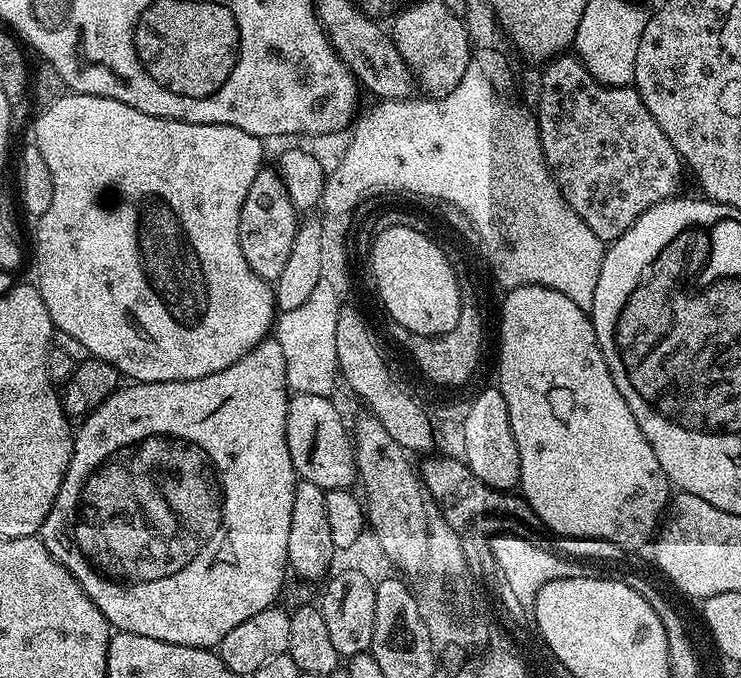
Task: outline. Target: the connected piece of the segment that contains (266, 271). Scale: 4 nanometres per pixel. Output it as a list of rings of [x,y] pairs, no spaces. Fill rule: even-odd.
[[[261,169],[239,211],[239,246],[251,272],[269,282],[276,281],[286,266],[299,225],[297,210],[286,194],[279,173],[275,169]]]

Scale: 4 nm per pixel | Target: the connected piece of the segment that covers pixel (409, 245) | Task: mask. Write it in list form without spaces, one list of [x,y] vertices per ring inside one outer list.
[[[394,225],[372,241],[372,276],[389,318],[414,336],[441,336],[454,330],[460,314],[458,278],[436,240],[427,232]]]

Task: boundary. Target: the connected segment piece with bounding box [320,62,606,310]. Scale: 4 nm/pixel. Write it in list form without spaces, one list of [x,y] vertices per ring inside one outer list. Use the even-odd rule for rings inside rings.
[[[474,62],[466,70],[466,74],[462,74],[462,82],[458,82],[458,86],[454,86],[454,90],[450,90],[450,94],[439,98],[425,99],[423,101],[425,104],[415,104],[415,99],[412,98],[407,100],[377,99],[373,108],[366,109],[367,107],[365,107],[357,115],[349,137],[344,164],[337,171],[338,176],[344,176],[344,179],[342,182],[330,183],[330,188],[324,188],[320,203],[321,209],[324,208],[337,220],[344,220],[346,209],[351,208],[353,202],[360,204],[363,192],[376,192],[379,188],[389,188],[392,192],[413,192],[419,198],[428,196],[445,200],[453,203],[473,224],[474,230],[480,236],[487,267],[490,270],[492,267],[492,272],[490,271],[491,279],[496,279],[501,284],[499,286],[501,289],[511,290],[519,288],[522,284],[537,284],[566,294],[566,298],[570,298],[574,302],[574,306],[585,310],[591,309],[594,302],[594,289],[598,287],[598,274],[602,266],[602,258],[606,251],[605,241],[600,240],[598,234],[594,234],[594,230],[590,230],[590,226],[586,226],[586,222],[582,222],[582,218],[578,218],[578,214],[574,214],[574,210],[562,198],[562,194],[552,177],[552,171],[548,169],[548,163],[542,154],[542,142],[540,141],[540,131],[536,125],[535,115],[529,109],[527,112],[526,109],[519,108],[518,105],[511,104],[508,100],[503,100],[499,95],[503,96],[496,85],[490,82],[484,68],[479,63]]]

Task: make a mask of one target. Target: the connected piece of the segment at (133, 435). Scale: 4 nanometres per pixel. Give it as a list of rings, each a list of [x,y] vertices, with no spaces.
[[[265,338],[242,354],[238,362],[226,366],[226,370],[218,370],[218,374],[157,384],[132,382],[127,386],[121,386],[114,394],[110,394],[110,398],[94,409],[75,433],[66,478],[58,490],[58,498],[54,498],[50,514],[46,514],[38,536],[52,557],[66,566],[70,574],[74,574],[82,590],[86,590],[94,606],[102,610],[113,629],[142,634],[146,638],[158,638],[162,642],[174,642],[178,646],[212,650],[220,645],[226,634],[230,634],[230,630],[234,630],[234,626],[238,626],[238,622],[254,618],[254,614],[273,607],[279,601],[276,599],[284,588],[284,572],[286,576],[289,571],[290,510],[294,508],[298,477],[286,446],[286,410],[290,399],[286,358],[276,339]]]

